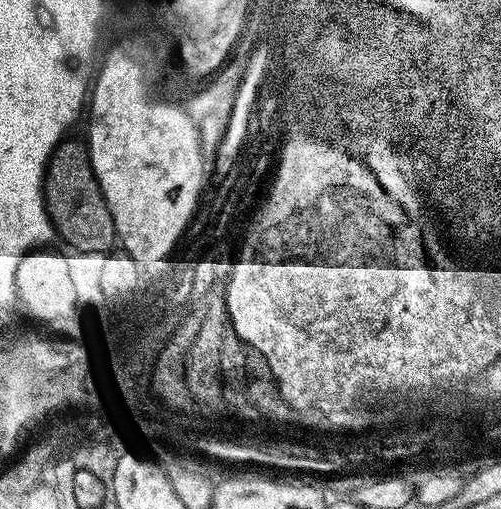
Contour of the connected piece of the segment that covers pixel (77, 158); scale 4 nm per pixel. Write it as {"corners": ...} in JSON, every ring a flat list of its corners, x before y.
{"corners":[[64,139,60,141,58,147,53,151,53,155,49,159,47,164,47,176,45,178,45,204,47,206,47,213,51,217,51,223,56,234,59,233,76,249,79,253,103,253,106,254,112,244,113,246,117,241,117,234,115,231,115,220,111,213,105,213,101,207,97,207,97,215,93,211,93,217,83,217,89,213,87,207,91,207,91,203,81,203,81,207,73,207,73,201,77,199,79,193,85,191,85,187,89,187,89,173,95,173,89,171,91,165,91,154,84,142,71,141,72,139]]}

